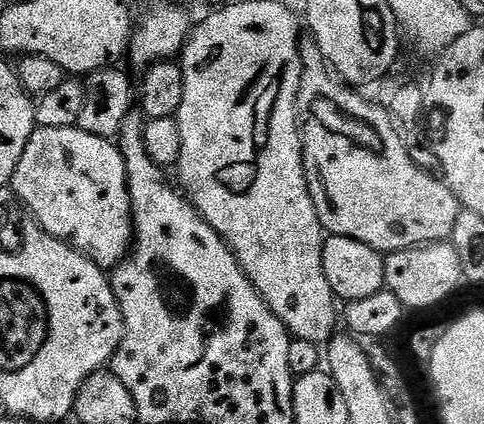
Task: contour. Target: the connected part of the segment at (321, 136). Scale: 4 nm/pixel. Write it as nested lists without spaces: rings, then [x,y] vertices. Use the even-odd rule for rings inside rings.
[[[306,40],[301,43],[302,51],[302,83],[298,93],[298,124],[302,127],[302,155],[304,156],[304,168],[306,169],[306,179],[308,180],[308,192],[312,196],[312,204],[316,204],[318,219],[323,231],[327,235],[348,236],[352,240],[360,240],[360,244],[368,244],[368,248],[379,250],[383,256],[394,254],[398,250],[410,250],[413,246],[426,246],[430,242],[444,242],[453,236],[453,229],[460,211],[458,197],[450,190],[441,177],[433,178],[426,170],[421,170],[414,163],[414,158],[410,155],[408,147],[402,143],[402,138],[398,135],[399,127],[392,117],[389,109],[385,105],[377,106],[374,102],[369,102],[364,93],[351,88],[346,82],[332,76],[332,70],[322,58],[318,47],[313,41]]]

